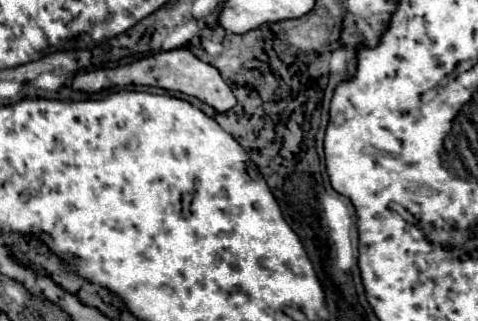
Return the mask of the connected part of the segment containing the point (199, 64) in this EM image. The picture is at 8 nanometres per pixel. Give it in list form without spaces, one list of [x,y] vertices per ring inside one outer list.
[[[186,47],[184,49],[172,49],[172,51],[160,51],[160,53],[144,57],[136,63],[130,63],[130,65],[82,73],[82,75],[76,75],[72,81],[72,89],[82,91],[82,93],[102,93],[102,91],[108,91],[114,87],[128,87],[128,85],[162,87],[166,91],[178,91],[184,95],[192,95],[196,99],[200,99],[202,103],[210,105],[218,113],[226,113],[228,109],[232,109],[236,105],[236,99],[234,99],[230,87],[220,77],[218,69],[214,69],[212,65],[194,57]]]

